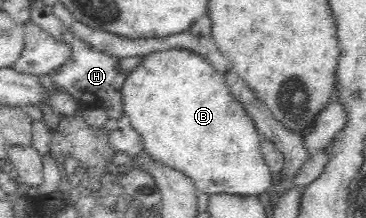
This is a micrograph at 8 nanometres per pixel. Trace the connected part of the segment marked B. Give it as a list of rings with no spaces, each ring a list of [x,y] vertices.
[[[173,49],[160,53],[151,53],[143,58],[140,65],[135,67],[129,78],[125,81],[122,88],[122,95],[124,96],[124,109],[126,115],[130,118],[131,127],[137,131],[141,138],[144,148],[147,152],[152,152],[159,160],[165,164],[172,166],[175,170],[184,172],[192,181],[195,190],[198,193],[205,192],[209,195],[239,195],[242,197],[258,197],[263,198],[267,196],[269,190],[273,188],[273,173],[270,166],[265,162],[263,151],[261,150],[261,135],[257,131],[256,125],[243,108],[236,100],[233,100],[225,79],[223,72],[217,70],[206,58],[195,54],[189,50]]]

